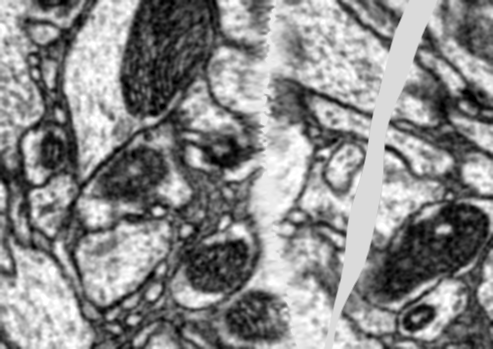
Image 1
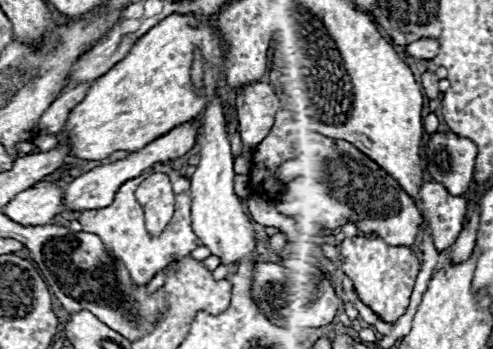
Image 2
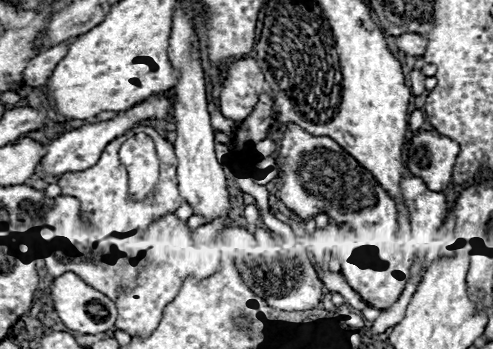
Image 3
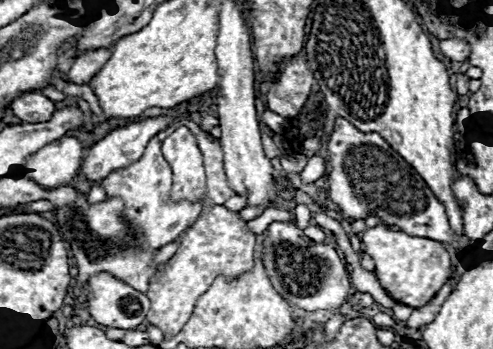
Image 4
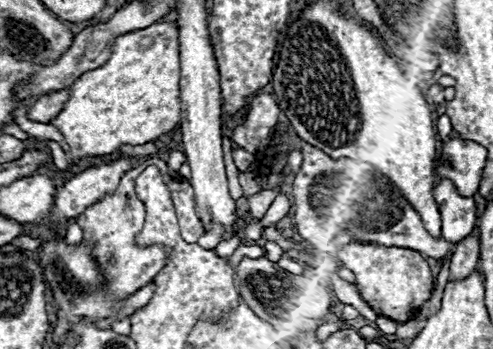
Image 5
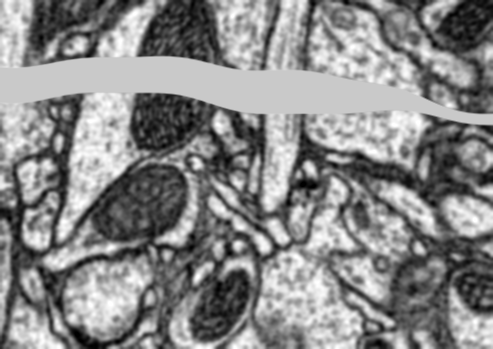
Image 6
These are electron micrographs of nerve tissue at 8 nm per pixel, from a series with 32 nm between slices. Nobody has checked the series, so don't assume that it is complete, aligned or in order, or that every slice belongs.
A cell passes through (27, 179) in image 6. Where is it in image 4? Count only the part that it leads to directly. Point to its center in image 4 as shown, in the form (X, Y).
(480, 155)

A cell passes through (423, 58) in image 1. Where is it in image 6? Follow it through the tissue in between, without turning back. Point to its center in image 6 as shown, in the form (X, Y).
(444, 99)

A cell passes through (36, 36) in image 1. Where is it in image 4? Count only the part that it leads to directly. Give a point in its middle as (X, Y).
(456, 51)

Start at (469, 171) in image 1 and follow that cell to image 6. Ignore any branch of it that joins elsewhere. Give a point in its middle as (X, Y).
(473, 221)

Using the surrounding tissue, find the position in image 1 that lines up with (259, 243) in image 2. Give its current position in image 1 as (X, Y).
(246, 198)

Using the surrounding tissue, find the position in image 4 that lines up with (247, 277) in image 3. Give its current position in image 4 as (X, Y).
(276, 274)

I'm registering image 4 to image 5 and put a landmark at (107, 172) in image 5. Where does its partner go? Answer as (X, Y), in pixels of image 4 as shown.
(135, 135)

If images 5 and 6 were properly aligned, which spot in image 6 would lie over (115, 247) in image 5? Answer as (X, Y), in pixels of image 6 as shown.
(376, 253)

